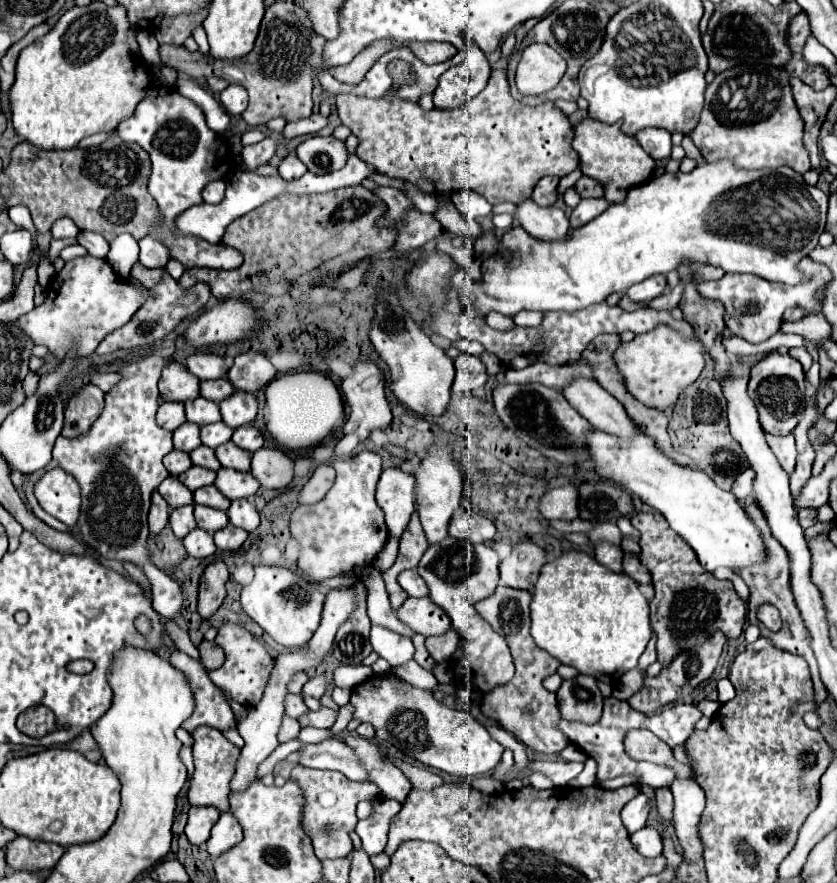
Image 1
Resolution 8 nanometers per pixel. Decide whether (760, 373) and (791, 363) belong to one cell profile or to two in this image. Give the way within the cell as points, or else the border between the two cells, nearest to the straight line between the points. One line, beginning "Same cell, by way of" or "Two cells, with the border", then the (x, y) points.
Same cell, by way of (775, 362)

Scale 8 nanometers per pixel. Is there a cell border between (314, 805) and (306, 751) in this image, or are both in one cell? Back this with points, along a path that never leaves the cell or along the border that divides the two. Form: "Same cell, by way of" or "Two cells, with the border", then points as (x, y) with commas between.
Two cells, with the border (297, 763), (309, 768), (341, 772), (349, 780), (354, 780), (355, 782), (369, 781)

